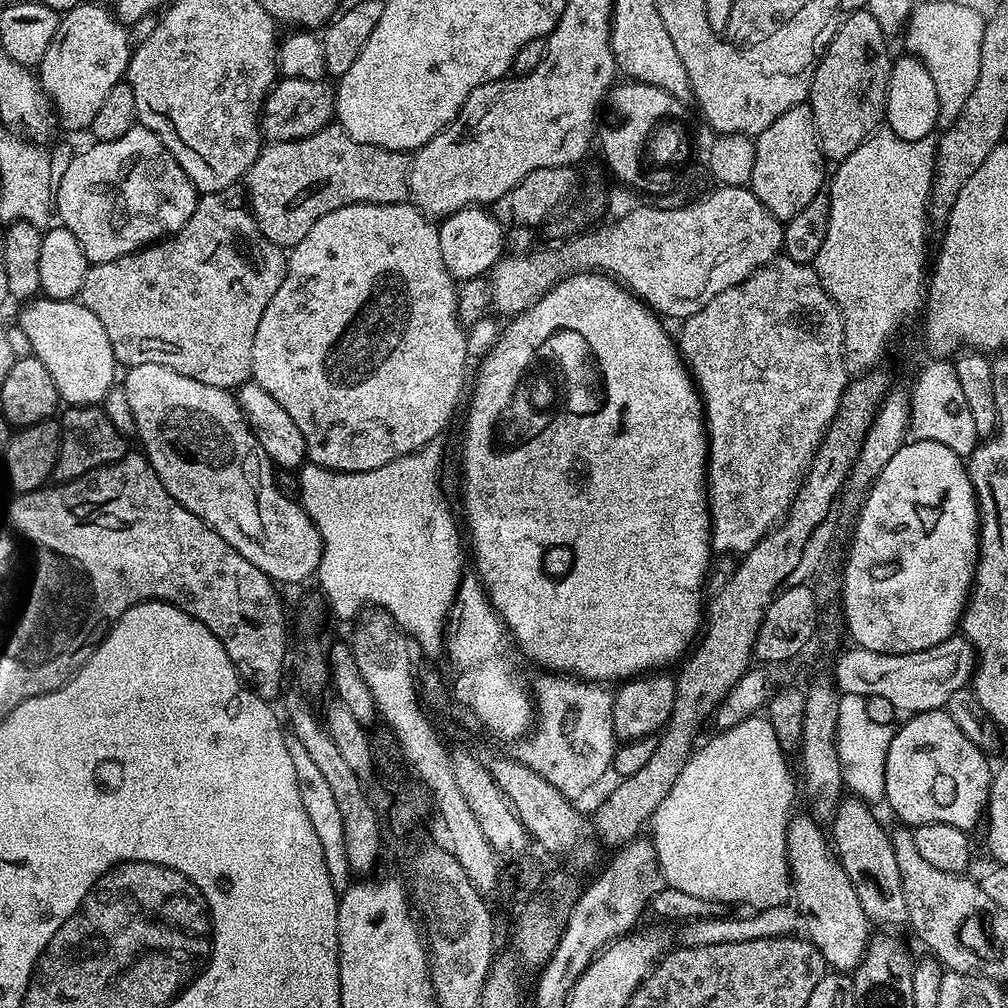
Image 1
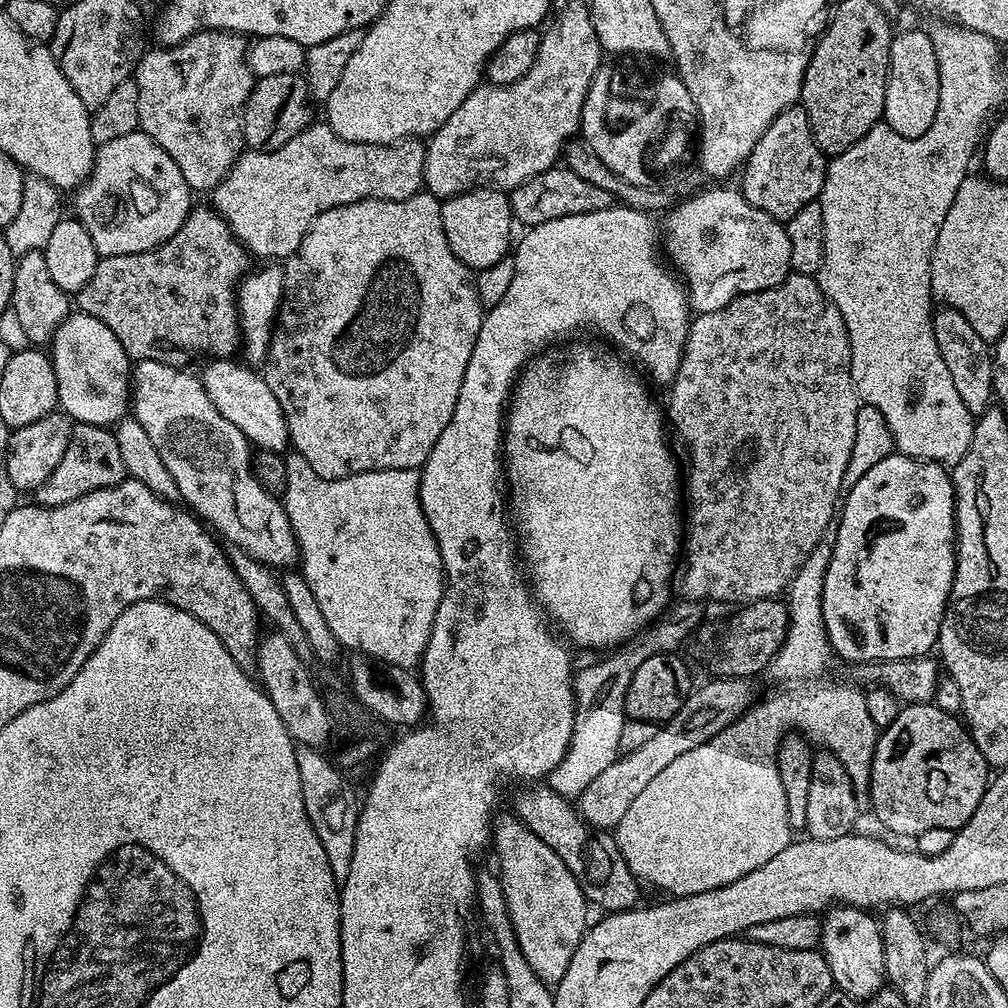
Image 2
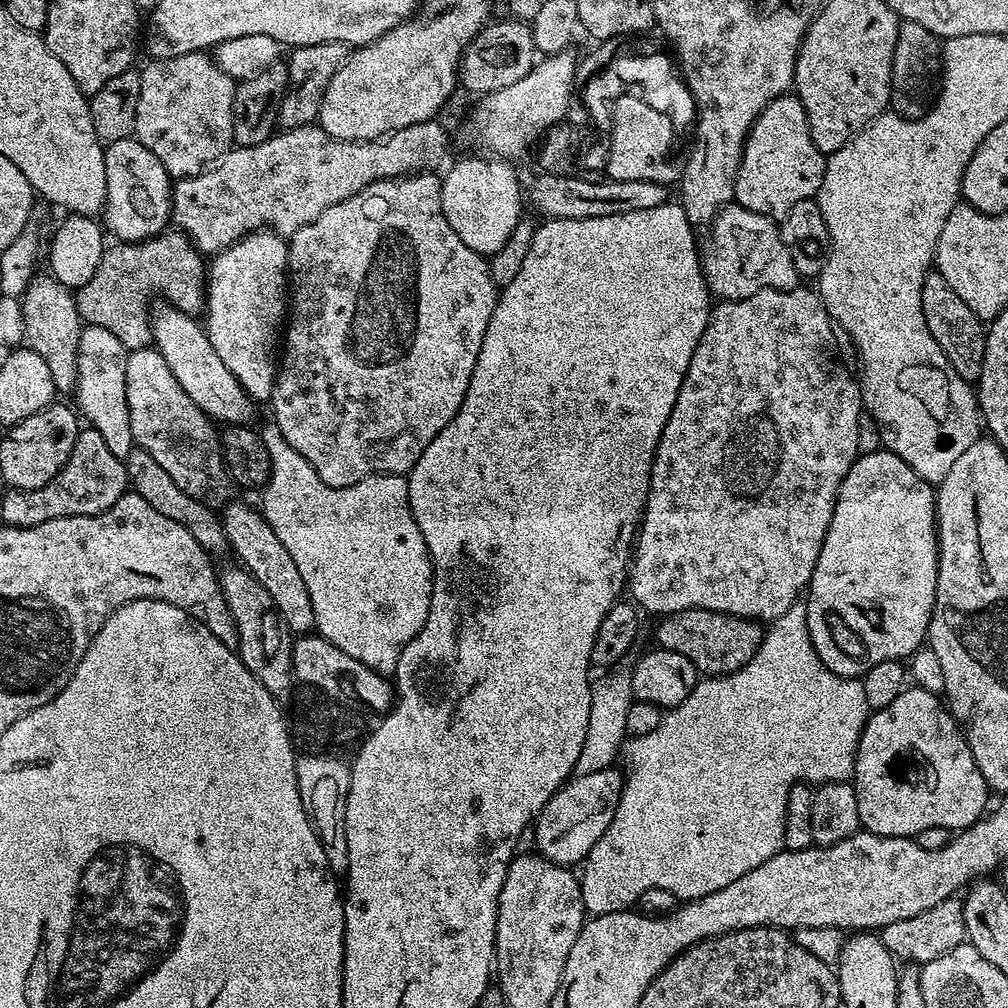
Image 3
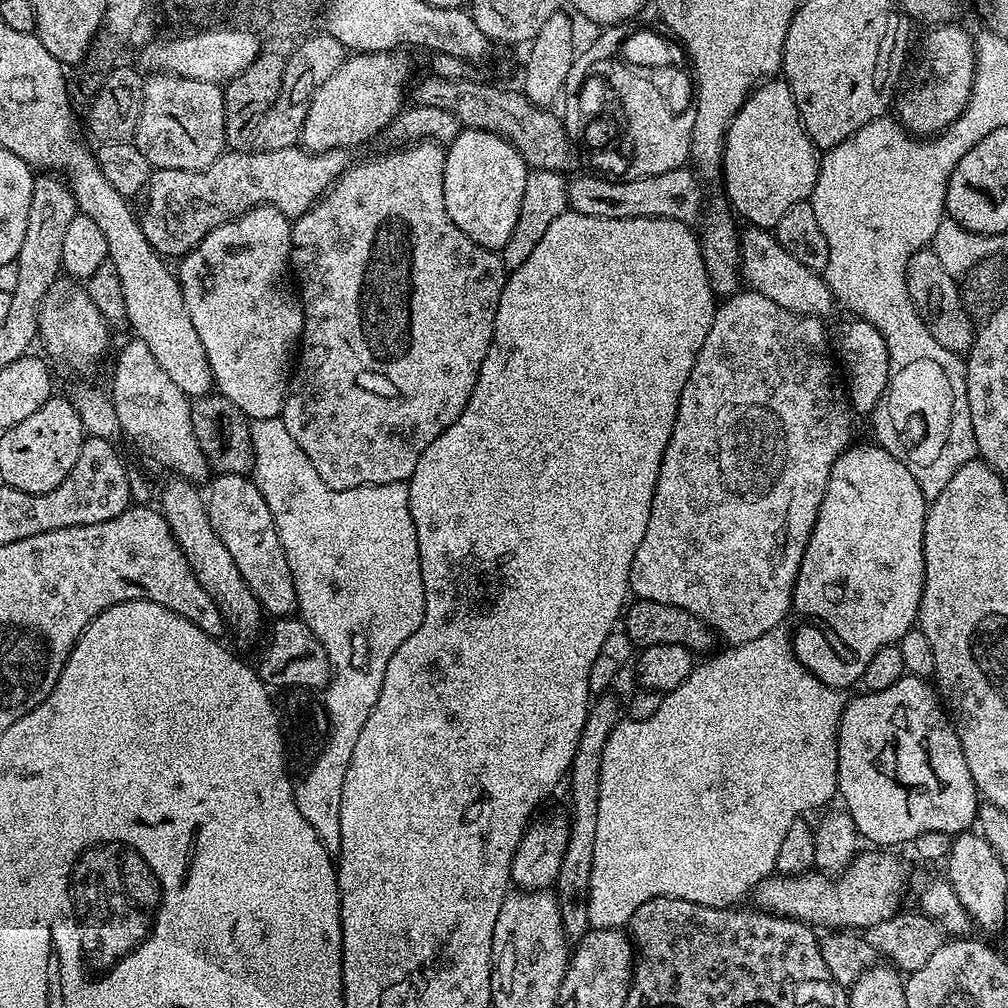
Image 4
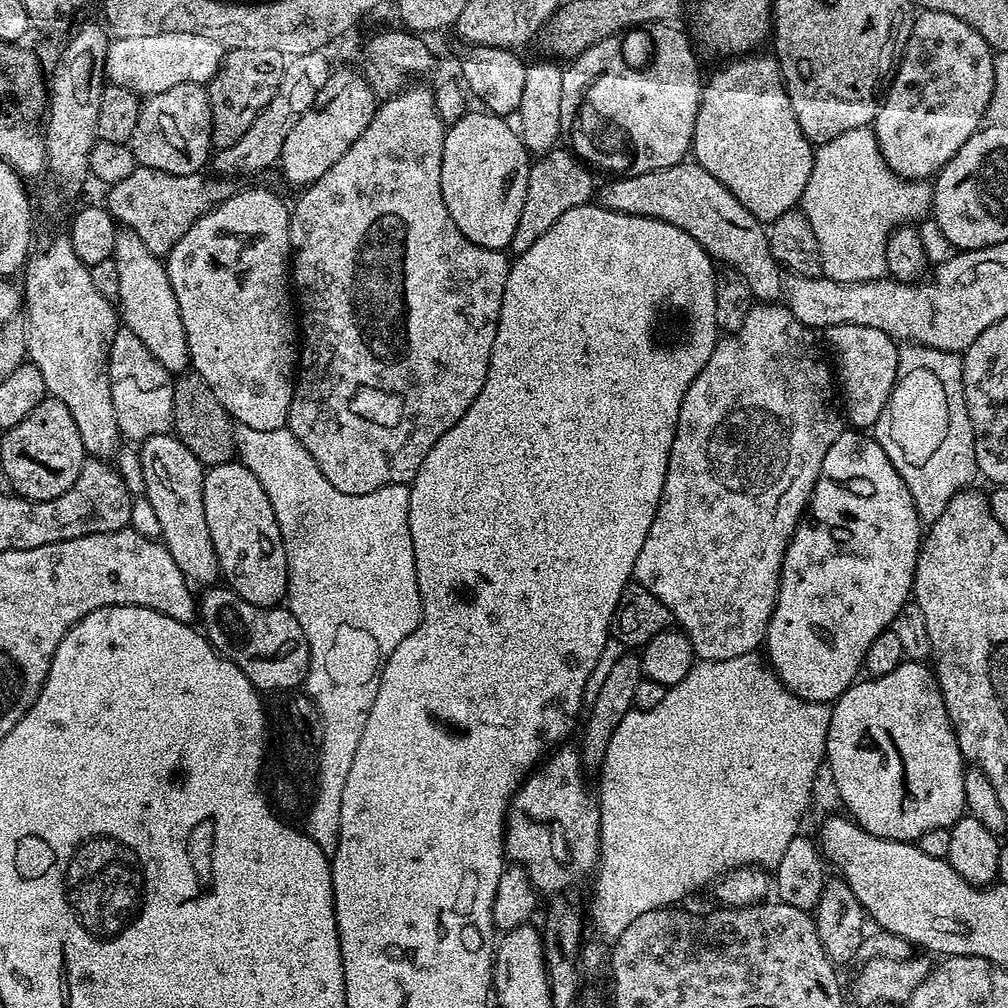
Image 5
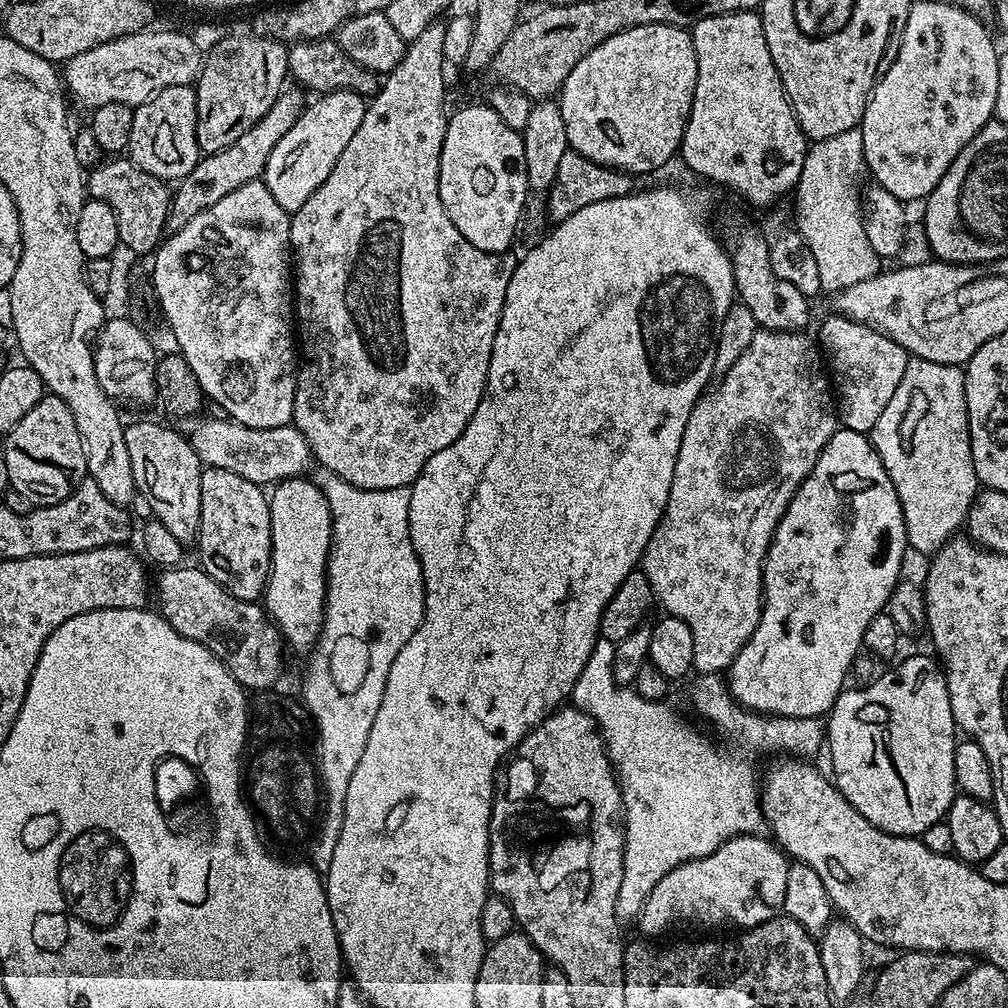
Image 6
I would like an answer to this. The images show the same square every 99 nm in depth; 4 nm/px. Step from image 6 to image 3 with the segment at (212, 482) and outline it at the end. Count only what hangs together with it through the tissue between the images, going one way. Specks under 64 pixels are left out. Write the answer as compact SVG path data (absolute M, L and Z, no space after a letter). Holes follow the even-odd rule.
M248 504L223 505L222 527L228 539L228 547L235 554L241 565L270 594L272 604L284 620L288 631L293 634L308 634L315 629L314 606L310 606L310 590L306 590L306 582L302 582L302 574L298 574L298 566L294 566L294 558L290 558L290 550L278 542L278 534L268 525L263 511L251 508Z

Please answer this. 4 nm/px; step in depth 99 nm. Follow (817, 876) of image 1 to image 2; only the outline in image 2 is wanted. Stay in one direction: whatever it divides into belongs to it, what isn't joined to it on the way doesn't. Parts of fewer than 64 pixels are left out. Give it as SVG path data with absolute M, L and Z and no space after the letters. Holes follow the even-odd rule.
M832 906L823 913L824 929L820 935L819 951L824 953L826 962L830 966L832 983L839 991L847 996L853 996L857 1002L863 1002L875 992L880 991L886 984L884 971L884 936L880 932L880 920L871 911L847 906Z

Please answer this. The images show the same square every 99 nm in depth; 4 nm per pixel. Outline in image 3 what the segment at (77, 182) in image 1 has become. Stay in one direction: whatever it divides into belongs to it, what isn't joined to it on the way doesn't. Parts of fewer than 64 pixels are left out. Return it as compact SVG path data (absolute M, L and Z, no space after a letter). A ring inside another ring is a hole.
M135 138L119 140L107 145L104 149L104 161L106 162L106 198L104 199L104 211L102 224L109 233L116 235L120 242L139 242L148 240L152 236L159 236L169 227L172 218L172 185L173 177L168 175L166 166L146 150L140 141Z

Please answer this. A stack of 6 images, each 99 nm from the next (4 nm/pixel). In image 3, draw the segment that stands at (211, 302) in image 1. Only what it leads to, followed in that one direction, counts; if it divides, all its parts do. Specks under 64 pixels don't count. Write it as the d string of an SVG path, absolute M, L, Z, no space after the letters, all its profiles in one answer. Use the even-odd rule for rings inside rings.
M165 230L160 233L159 236L152 236L148 240L142 240L139 242L116 242L112 245L105 247L102 254L102 262L98 262L98 270L94 270L94 274L90 277L90 282L86 282L86 286L75 289L74 295L76 297L76 305L78 306L78 314L81 321L85 325L94 325L101 327L105 330L110 330L111 334L114 334L118 338L118 341L122 342L122 346L126 349L134 348L146 348L152 344L152 321L150 319L150 304L148 308L148 299L151 296L160 295L161 301L170 303L175 306L179 312L186 312L189 314L196 314L196 311L203 309L206 304L206 260L203 255L198 251L195 244L179 230Z

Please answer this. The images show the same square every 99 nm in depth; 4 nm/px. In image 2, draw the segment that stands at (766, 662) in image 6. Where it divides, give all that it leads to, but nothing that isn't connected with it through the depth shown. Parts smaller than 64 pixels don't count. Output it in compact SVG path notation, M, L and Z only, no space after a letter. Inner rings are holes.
M893 454L882 458L878 466L873 466L868 473L862 474L862 478L858 478L856 485L847 491L842 502L842 509L838 514L838 524L839 520L840 526L834 530L836 538L834 550L822 588L822 618L826 626L828 644L832 647L833 653L844 660L853 660L856 666L877 661L927 657L937 647L940 639L942 618L950 598L956 569L956 491L952 489L949 469L932 460L916 460L913 456L903 454Z

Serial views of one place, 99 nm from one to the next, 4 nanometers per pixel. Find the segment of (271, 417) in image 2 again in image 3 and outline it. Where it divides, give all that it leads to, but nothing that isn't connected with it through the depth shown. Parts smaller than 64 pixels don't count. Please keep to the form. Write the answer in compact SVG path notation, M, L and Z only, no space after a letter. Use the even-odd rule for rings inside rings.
M160 302L157 305L150 316L152 344L162 354L162 358L166 358L166 366L170 374L178 378L178 386L182 386L182 390L190 394L190 402L194 402L194 406L198 406L198 410L202 410L213 421L225 420L224 424L228 426L247 425L252 416L254 401L246 394L238 378L226 370L214 346L210 346L210 338L201 321L199 324L196 318L189 313L179 312L170 303Z

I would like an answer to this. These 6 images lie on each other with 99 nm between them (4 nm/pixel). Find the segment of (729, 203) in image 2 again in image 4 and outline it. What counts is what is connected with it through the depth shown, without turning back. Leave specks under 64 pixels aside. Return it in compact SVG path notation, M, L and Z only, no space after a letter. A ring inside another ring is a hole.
M745 227L739 233L742 253L742 280L753 292L760 292L766 298L778 302L786 310L800 316L828 318L834 309L832 291L821 273L802 266L794 254L786 251L771 231L763 228Z

